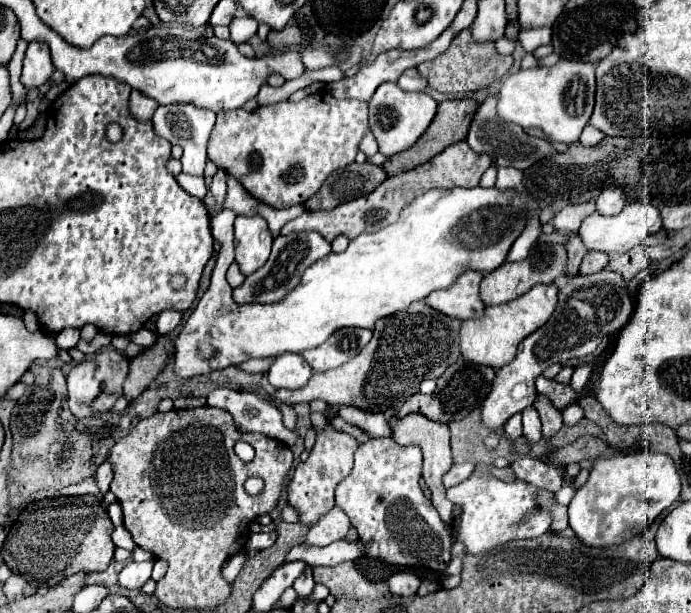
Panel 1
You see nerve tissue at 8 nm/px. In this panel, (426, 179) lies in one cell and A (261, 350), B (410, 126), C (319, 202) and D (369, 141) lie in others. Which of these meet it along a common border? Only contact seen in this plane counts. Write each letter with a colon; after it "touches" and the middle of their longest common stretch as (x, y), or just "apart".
A: touches (410, 202)
B: apart
C: touches (348, 200)
D: apart

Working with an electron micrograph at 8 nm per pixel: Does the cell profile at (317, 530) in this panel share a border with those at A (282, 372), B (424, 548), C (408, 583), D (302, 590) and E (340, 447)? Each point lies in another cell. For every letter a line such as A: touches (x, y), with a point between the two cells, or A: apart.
A: apart
B: touches (345, 513)
C: apart
D: apart
E: touches (321, 516)

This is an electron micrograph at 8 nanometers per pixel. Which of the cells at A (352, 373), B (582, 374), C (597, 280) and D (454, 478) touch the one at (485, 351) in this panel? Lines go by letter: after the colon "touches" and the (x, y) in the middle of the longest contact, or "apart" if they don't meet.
A: touches (459, 344)
B: apart
C: touches (532, 332)
D: apart

